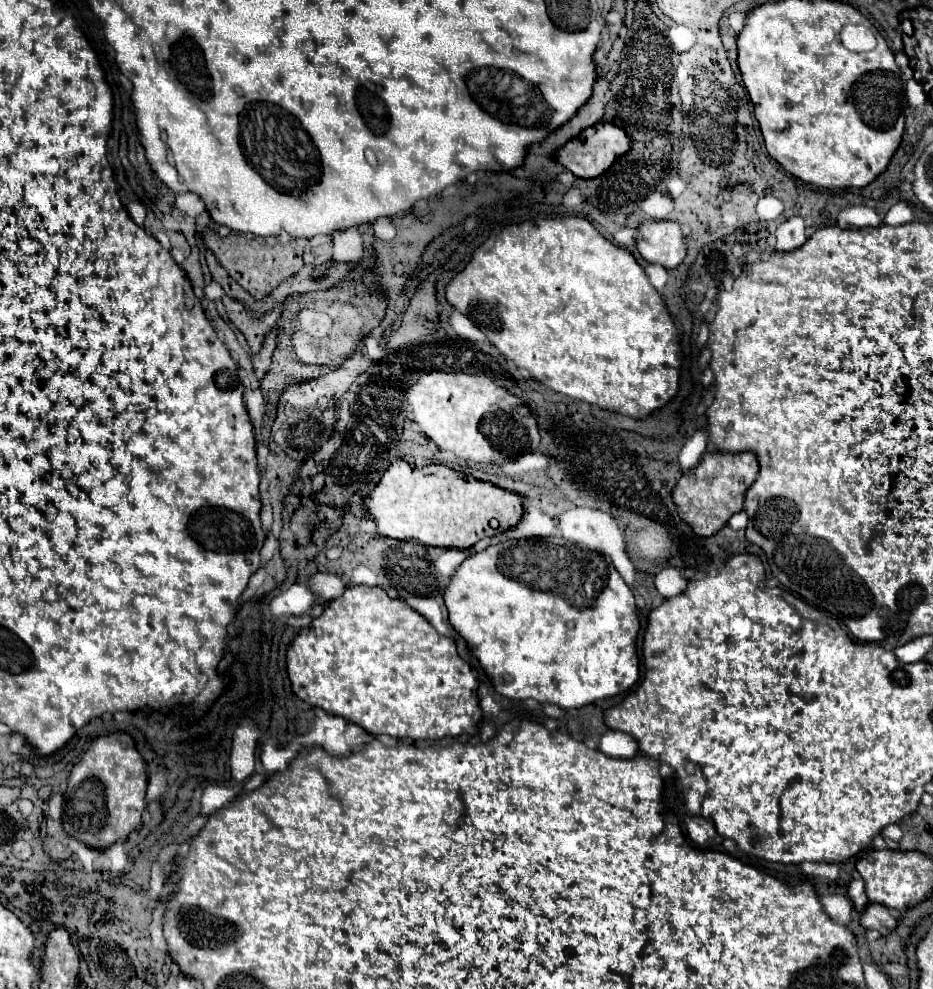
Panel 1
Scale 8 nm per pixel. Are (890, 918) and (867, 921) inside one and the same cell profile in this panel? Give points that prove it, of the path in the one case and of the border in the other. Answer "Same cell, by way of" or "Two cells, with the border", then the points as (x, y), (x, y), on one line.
Same cell, by way of (868, 916)

